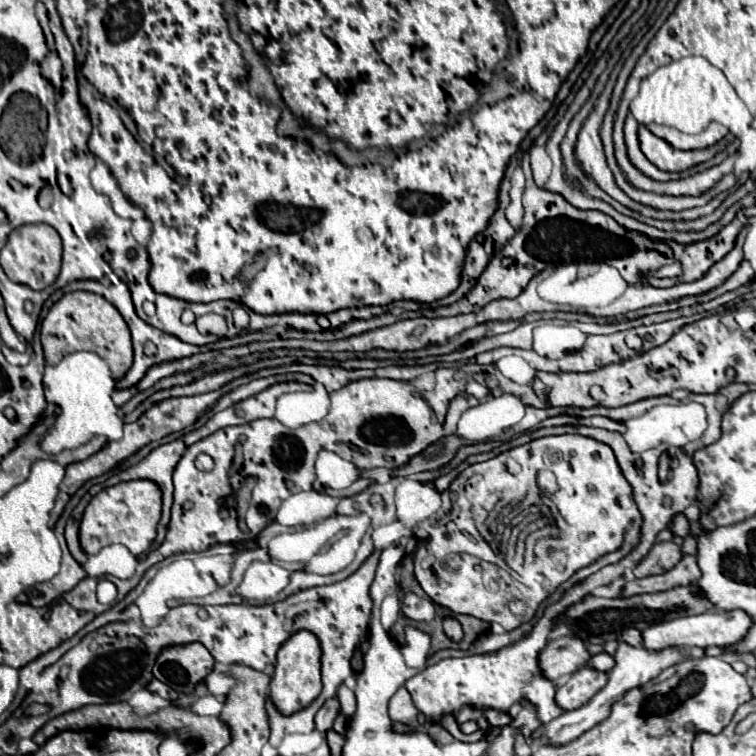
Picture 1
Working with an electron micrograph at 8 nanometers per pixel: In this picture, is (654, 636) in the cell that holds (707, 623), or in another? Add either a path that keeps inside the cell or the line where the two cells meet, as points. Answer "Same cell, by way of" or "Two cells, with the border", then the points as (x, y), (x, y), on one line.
Same cell, by way of (679, 630)

